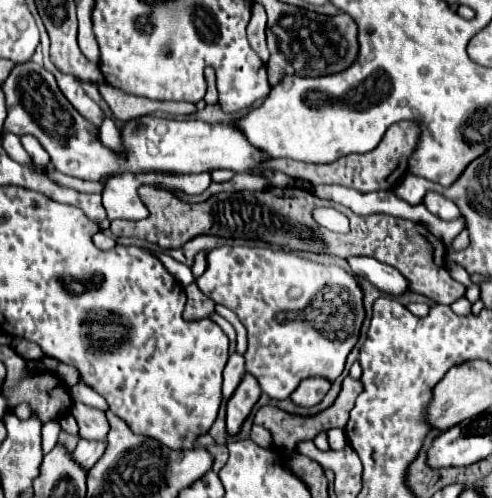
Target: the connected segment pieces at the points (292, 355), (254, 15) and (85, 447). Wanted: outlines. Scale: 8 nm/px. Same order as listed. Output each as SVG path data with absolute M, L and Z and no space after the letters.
M235 239L207 253L207 269L197 279L207 297L231 309L245 325L249 339L245 369L259 381L261 391L273 399L287 399L307 377L323 377L333 383L343 373L345 359L359 339L365 317L363 293L357 281L341 267L319 265L306 257L300 251L275 251L259 239Z
M253 3L253 7L251 7L251 21L247 25L246 32L249 45L253 47L253 51L263 61L267 61L269 51L267 51L267 45L265 45L265 9L257 3Z
M79 439L79 445L77 445L77 449L73 451L71 457L73 457L73 461L81 469L89 471L99 461L99 457L103 455L103 451L105 451L105 443L95 443L95 441Z

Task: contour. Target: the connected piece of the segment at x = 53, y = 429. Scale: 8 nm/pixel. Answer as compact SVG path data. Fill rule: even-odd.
M49 421L42 426L42 450L44 452L50 452L57 443L58 435L61 430L59 422Z

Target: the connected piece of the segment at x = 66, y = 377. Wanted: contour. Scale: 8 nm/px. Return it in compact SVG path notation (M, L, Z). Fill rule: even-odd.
M59 362L58 368L57 368L57 375L63 379L66 387L70 388L73 385L75 385L80 377L78 371L75 369L75 367L71 365L67 365L63 362Z

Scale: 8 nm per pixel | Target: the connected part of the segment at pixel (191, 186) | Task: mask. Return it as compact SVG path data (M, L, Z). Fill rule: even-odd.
M201 173L201 175L169 175L165 177L165 185L181 189L189 195L197 195L203 193L209 185L211 185L211 175L209 173Z

